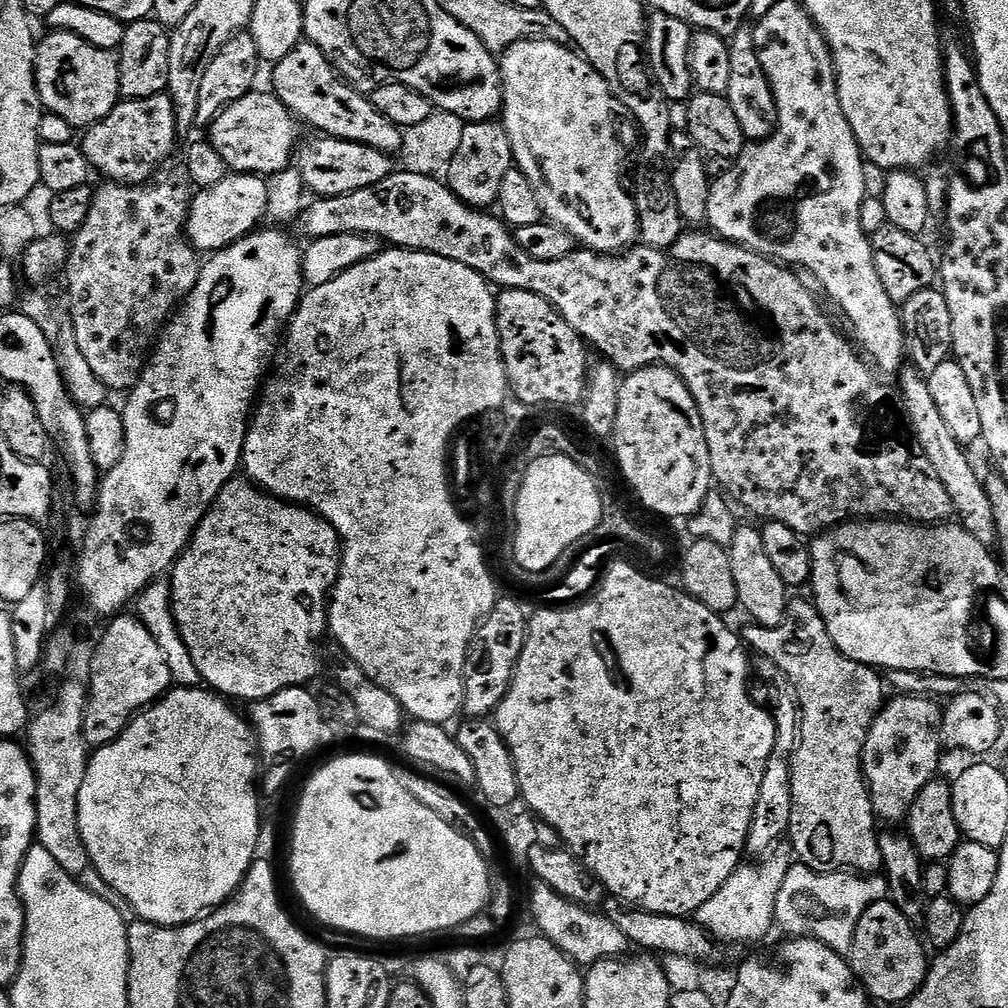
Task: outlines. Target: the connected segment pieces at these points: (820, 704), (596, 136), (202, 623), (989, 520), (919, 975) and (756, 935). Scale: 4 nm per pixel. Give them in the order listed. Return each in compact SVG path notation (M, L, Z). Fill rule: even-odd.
M793 599L789 603L785 613L784 620L776 628L762 628L759 626L751 626L745 632L742 632L742 640L745 645L753 653L759 654L763 659L774 662L778 670L784 675L785 681L792 684L791 691L794 693L795 703L798 705L798 739L796 741L796 750L792 753L792 813L790 814L790 822L788 823L787 839L792 839L790 843L791 851L794 853L795 859L801 864L805 864L807 868L815 868L817 870L847 870L857 874L876 874L883 869L884 859L880 853L880 842L878 839L878 831L876 832L877 823L874 821L872 804L868 799L868 789L864 783L864 773L862 771L862 749L865 740L868 739L868 729L872 727L872 720L876 717L876 713L880 711L885 703L886 693L885 683L882 681L881 675L875 668L868 668L865 664L854 662L850 658L846 658L836 649L834 642L830 638L830 634L826 630L826 626L820 617L820 611L815 603L809 602L807 599Z
M519 40L510 45L498 56L498 67L500 69L500 90L502 93L502 127L512 147L512 159L515 167L534 186L534 198L538 198L540 215L547 223L553 224L555 228L562 228L566 234L570 234L573 241L581 249L598 252L601 254L619 254L629 246L637 243L640 235L639 219L636 216L636 202L631 195L624 193L620 185L620 144L616 141L616 128L612 125L612 104L614 108L614 97L611 88L594 70L592 65L580 55L579 51L573 50L567 43L559 40Z
M236 478L228 483L218 493L216 501L209 508L207 514L200 519L196 533L192 535L187 548L180 553L180 559L170 569L172 617L176 620L177 630L180 632L180 638L186 646L186 650L190 652L190 658L194 660L194 666L198 668L201 681L211 691L225 698L231 698L233 701L248 700L247 702L265 700L287 688L299 688L307 685L309 683L307 680L314 679L320 672L320 648L316 643L326 636L328 627L326 605L339 570L336 531L326 521L320 519L319 515L303 505L277 500L263 489L257 488L255 484L245 482L243 479Z
M911 366L899 369L900 396L904 399L902 416L914 437L915 443L924 451L924 456L930 458L930 466L934 466L934 474L946 486L946 494L950 494L952 511L961 528L970 533L978 542L992 546L997 543L994 512L990 506L988 490L985 481L980 480L974 465L968 461L965 447L957 443L950 430L947 429L942 416L938 414L938 406L934 406L934 398L930 395L930 386L922 373Z
M888 898L871 904L862 918L858 918L850 953L852 975L873 1001L903 1005L924 984L930 960L924 957L925 945L911 923L913 921Z
M776 846L757 864L741 863L736 873L726 881L705 904L694 913L701 929L713 941L721 940L724 944L752 944L760 940L768 931L773 931L774 902L790 866L790 852L787 847ZM789 856L789 860L788 860ZM716 939L716 940L715 940Z

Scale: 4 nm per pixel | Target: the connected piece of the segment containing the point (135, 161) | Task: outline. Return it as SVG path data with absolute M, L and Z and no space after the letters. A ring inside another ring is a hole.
M167 91L150 98L121 99L114 110L106 114L106 118L91 124L83 136L82 147L88 167L95 171L97 168L105 181L133 186L151 181L159 173L156 171L160 163L171 154L178 139L172 100Z

